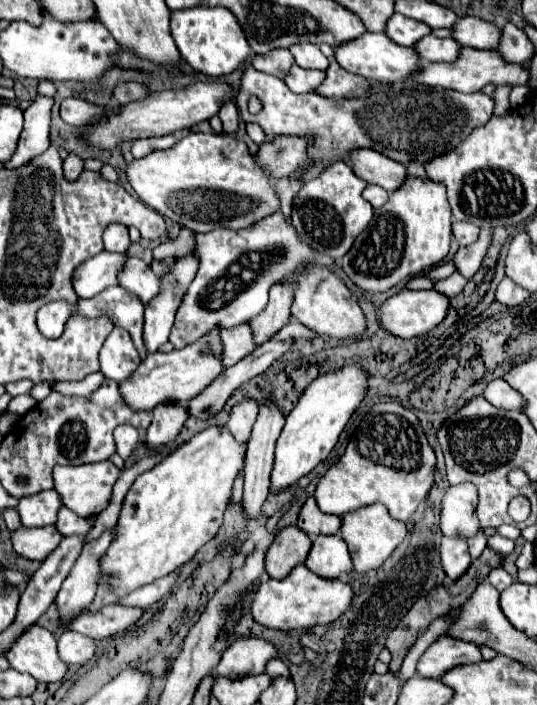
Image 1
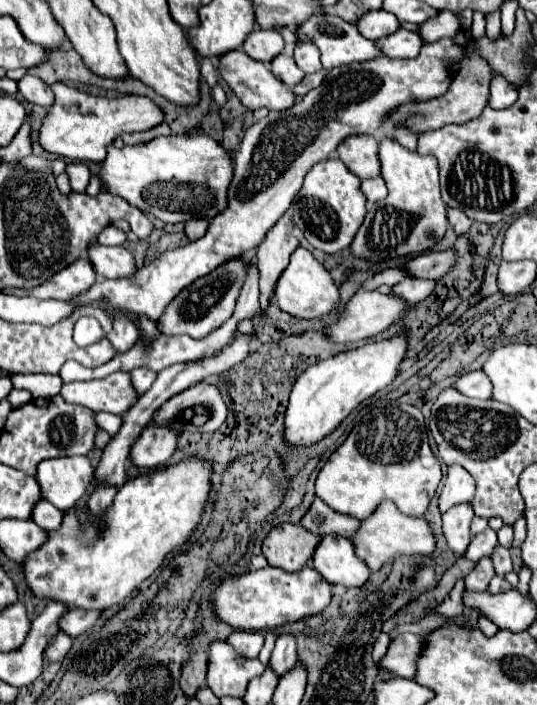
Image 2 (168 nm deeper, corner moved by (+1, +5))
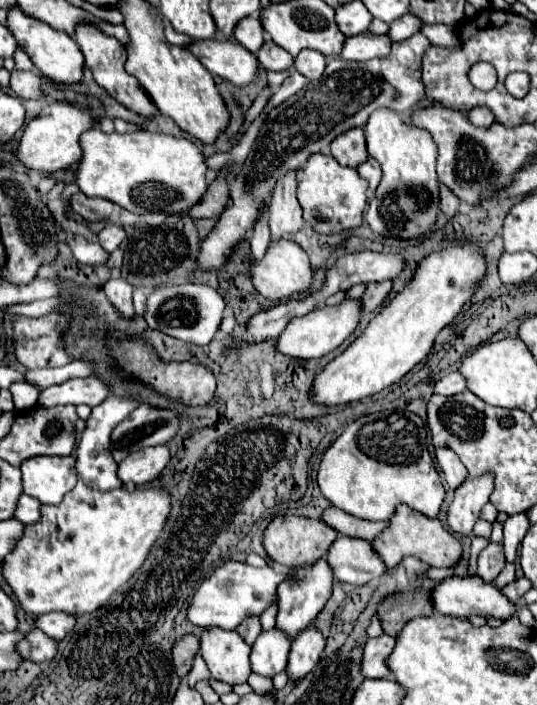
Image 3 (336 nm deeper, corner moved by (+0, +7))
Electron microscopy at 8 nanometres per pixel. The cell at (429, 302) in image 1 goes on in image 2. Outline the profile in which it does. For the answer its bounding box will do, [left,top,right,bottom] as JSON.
[328,291,412,343]

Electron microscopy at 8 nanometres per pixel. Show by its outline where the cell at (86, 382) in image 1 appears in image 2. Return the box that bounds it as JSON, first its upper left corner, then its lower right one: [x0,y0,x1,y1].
[12,375,62,397]

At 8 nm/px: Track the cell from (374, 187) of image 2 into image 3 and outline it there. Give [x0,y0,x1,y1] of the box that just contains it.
[357,157,381,193]

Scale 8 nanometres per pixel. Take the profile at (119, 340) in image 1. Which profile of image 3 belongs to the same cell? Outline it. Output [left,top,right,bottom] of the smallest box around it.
[103,277,135,319]

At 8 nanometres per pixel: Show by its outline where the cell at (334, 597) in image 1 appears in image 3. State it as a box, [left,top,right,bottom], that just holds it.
[187,561,285,629]

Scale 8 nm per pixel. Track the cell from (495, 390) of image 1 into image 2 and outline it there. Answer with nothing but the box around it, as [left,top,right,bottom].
[456,371,492,399]

